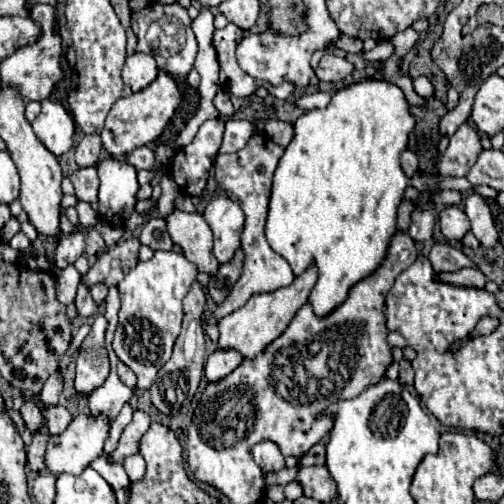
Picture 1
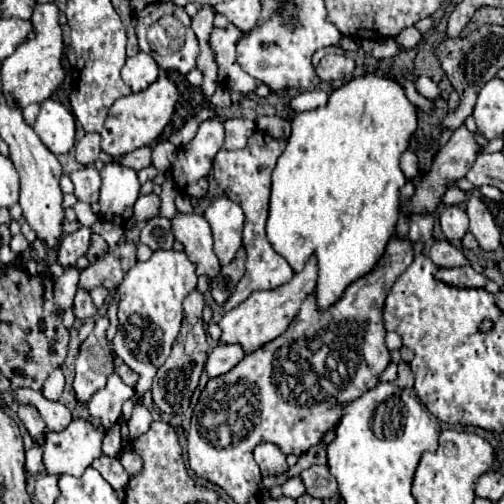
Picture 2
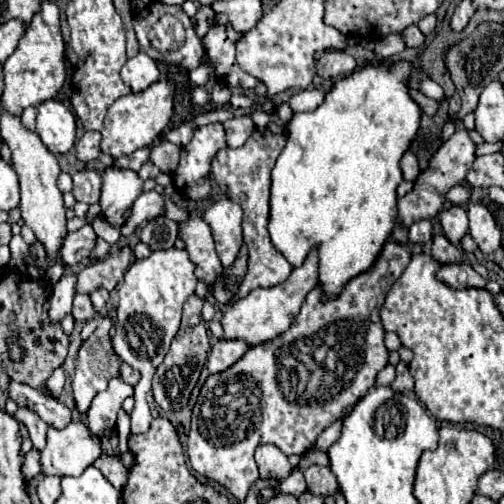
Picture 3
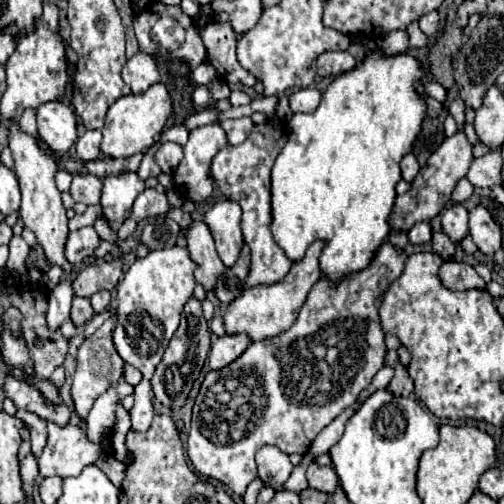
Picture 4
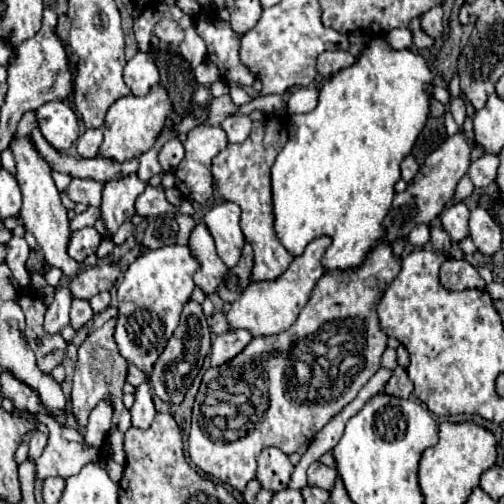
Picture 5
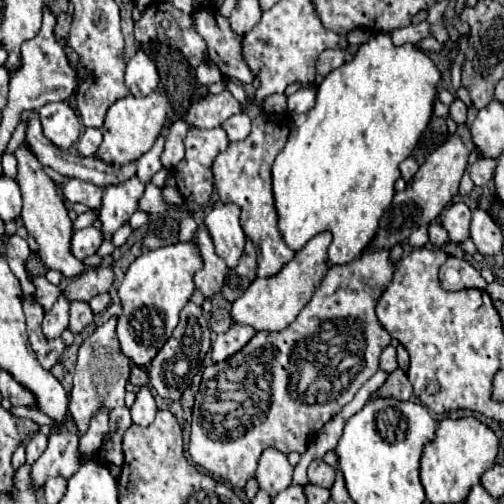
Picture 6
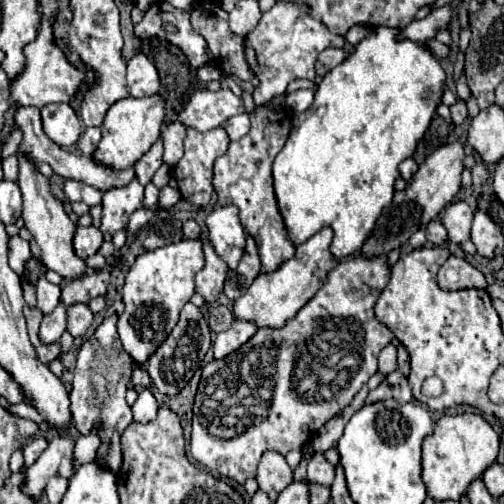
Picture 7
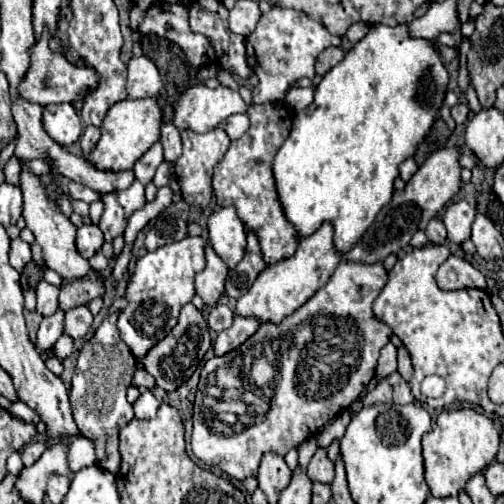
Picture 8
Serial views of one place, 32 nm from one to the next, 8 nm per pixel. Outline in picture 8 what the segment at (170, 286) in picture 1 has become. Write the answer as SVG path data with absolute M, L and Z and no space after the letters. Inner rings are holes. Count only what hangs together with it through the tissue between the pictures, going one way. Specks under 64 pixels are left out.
M186 236L180 242L172 242L154 252L146 252L136 260L134 272L128 278L124 294L128 306L118 316L120 338L134 354L134 358L142 360L144 352L148 352L152 344L158 344L176 326L180 308L188 304L194 296L194 276L206 266L204 246L206 238ZM150 390L142 392L140 398L134 402L134 418L138 420L150 420L156 416L156 410L158 410L158 400L154 398L154 394Z

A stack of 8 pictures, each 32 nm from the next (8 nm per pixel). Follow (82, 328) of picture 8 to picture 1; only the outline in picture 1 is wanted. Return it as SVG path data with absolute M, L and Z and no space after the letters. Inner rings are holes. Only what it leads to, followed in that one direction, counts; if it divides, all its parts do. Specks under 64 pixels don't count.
M84 282L80 284L78 294L76 294L76 308L78 308L78 316L84 316L84 318L88 318L88 316L98 312L98 306L90 296L90 288Z

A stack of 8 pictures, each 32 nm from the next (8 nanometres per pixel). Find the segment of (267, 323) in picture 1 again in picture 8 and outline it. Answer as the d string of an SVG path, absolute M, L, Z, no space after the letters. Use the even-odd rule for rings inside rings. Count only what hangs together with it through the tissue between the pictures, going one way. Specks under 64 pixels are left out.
M322 224L312 236L304 238L298 244L298 250L292 258L286 258L286 260L278 262L276 266L262 270L260 276L256 278L256 282L250 286L250 290L242 298L238 298L236 314L252 316L260 324L264 324L264 322L280 324L280 320L284 320L284 316L290 316L292 312L296 312L296 308L300 308L304 302L308 302L318 292L318 288L322 288L328 282L330 274L334 272L334 268L340 262L340 256L332 244L332 236L334 236L334 228L330 224Z

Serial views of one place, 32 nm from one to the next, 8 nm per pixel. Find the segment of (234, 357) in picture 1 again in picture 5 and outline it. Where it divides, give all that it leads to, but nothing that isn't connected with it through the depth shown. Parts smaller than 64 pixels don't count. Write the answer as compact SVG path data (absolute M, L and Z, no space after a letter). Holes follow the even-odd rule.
M230 330L222 336L216 336L210 350L210 364L214 368L226 364L228 360L232 360L232 356L238 356L248 346L250 340L252 336L248 330Z

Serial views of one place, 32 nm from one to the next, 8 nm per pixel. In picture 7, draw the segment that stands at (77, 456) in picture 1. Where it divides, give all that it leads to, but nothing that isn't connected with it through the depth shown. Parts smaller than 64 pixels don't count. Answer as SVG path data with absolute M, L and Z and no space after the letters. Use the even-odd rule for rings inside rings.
M16 404L16 406L10 406L10 412L14 416L20 416L20 418L30 418L34 422L44 422L44 416L40 416L40 412L36 412L36 408L28 406L28 404ZM54 432L56 436L50 438L48 448L42 452L42 456L26 468L26 486L24 490L38 498L40 492L46 486L46 480L50 476L64 476L70 478L76 468L74 468L74 444L76 440L70 434L60 434Z

